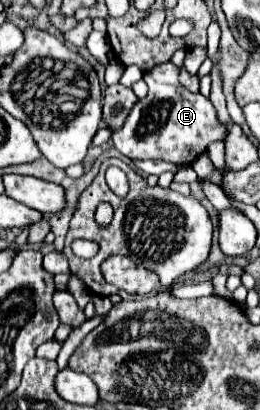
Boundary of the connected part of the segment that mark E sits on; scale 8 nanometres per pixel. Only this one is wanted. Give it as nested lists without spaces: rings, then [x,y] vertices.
[[[170,61],[144,73],[148,95],[136,101],[126,123],[116,133],[112,133],[114,147],[122,155],[130,157],[132,161],[164,159],[170,163],[186,165],[194,163],[194,159],[202,155],[212,141],[224,139],[226,127],[218,123],[210,99],[202,97],[200,93],[190,93],[186,87],[182,87],[178,73],[180,69]]]

